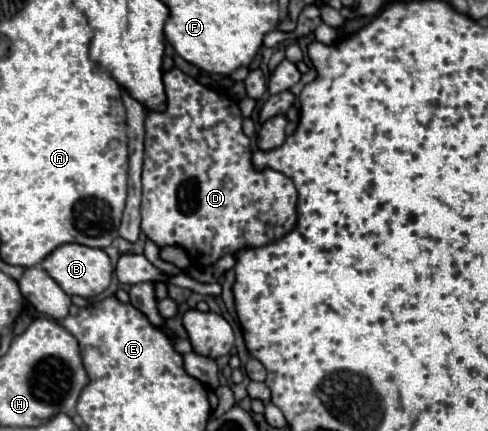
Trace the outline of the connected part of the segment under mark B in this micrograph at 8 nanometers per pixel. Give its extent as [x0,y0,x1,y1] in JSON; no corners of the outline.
[40,244,114,298]

